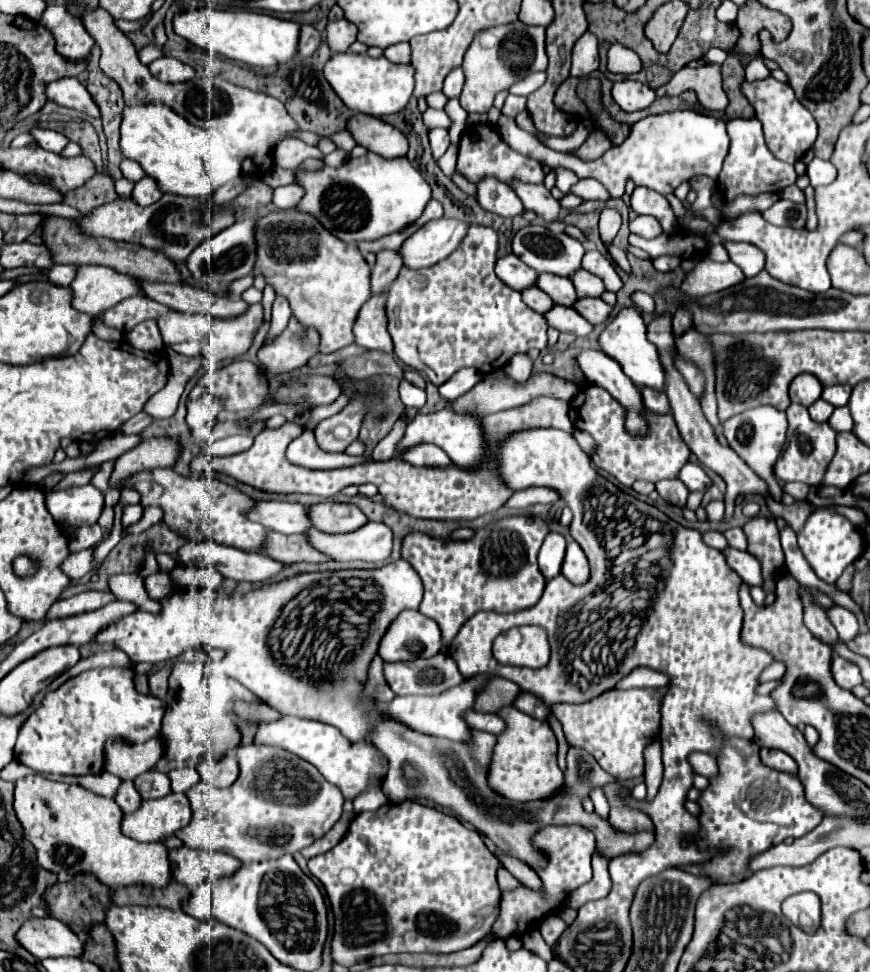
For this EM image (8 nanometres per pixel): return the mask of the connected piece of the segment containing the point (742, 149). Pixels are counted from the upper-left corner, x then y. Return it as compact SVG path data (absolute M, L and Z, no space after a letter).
M733 118L727 122L727 134L731 140L729 154L723 162L723 170L717 178L719 192L725 202L733 202L737 196L757 196L763 192L781 192L783 188L795 184L797 174L791 164L777 160L763 140L761 122L757 118Z

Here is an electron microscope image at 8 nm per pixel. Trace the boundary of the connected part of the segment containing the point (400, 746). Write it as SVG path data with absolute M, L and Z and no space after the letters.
M381 720L377 728L373 728L373 736L369 740L387 756L389 760L389 772L383 780L383 794L391 802L405 802L405 800L419 800L429 798L445 808L455 810L461 818L471 822L477 830L481 830L487 838L491 838L503 852L509 852L515 858L525 860L531 868L543 868L545 858L543 854L535 852L535 848L529 844L529 838L543 826L549 824L581 824L589 828L595 834L601 856L613 858L625 852L641 852L653 844L651 832L621 832L615 830L609 820L587 814L581 808L581 802L577 798L577 784L579 780L591 780L595 774L607 774L597 764L597 760L585 752L583 748L569 748L567 754L567 772L565 772L565 784L563 790L547 800L517 804L501 798L491 788L487 788L487 770L489 770L489 758L493 752L495 736L489 732L473 730L473 740L469 744L457 744L451 740L441 740L437 736L425 736L419 732L413 732L411 728L405 728L403 724L397 724L395 720Z

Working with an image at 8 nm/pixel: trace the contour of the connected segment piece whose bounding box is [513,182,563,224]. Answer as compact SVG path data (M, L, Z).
M513 184L515 194L521 198L525 210L535 212L549 224L561 222L561 204L551 196L551 192L543 184Z

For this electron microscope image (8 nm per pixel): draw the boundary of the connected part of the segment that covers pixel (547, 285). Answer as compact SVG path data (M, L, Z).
M539 274L535 286L541 288L547 296L553 296L553 302L555 302L555 304L573 306L573 302L577 300L577 294L575 294L575 288L573 288L571 280L565 280L563 276Z

